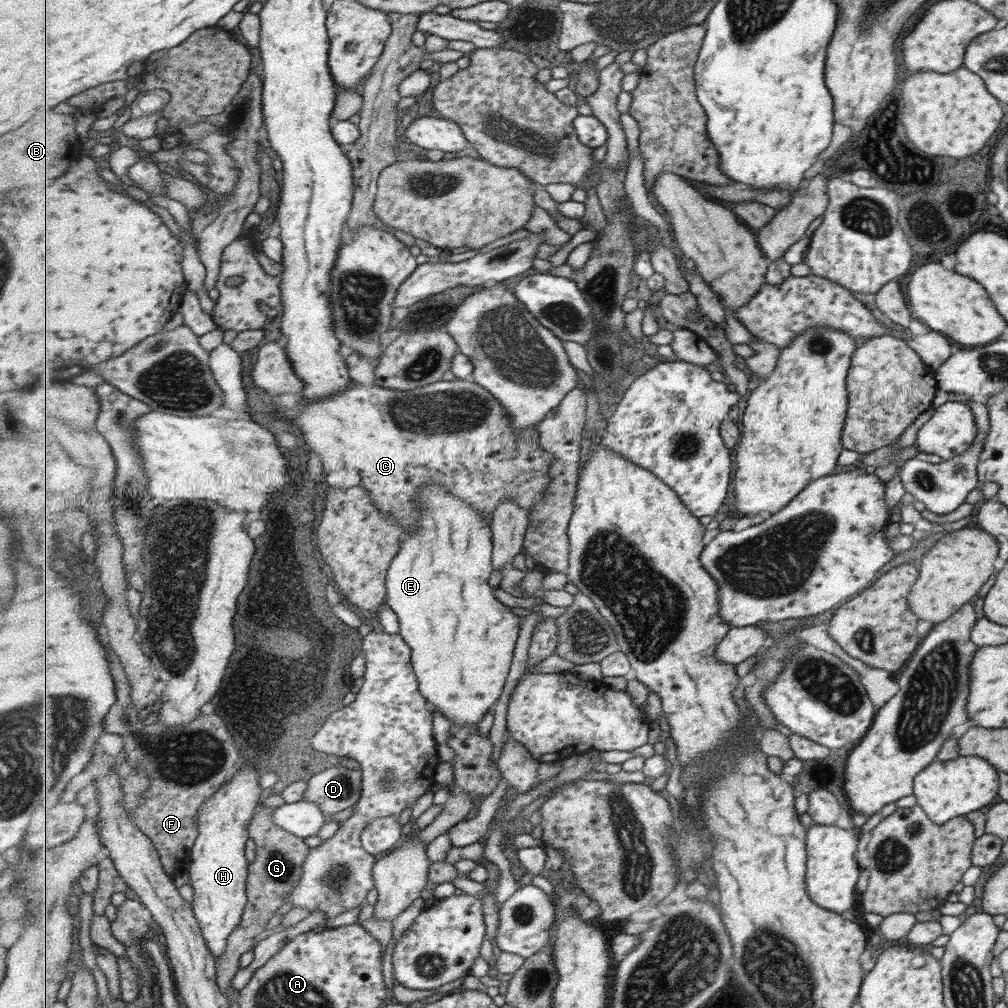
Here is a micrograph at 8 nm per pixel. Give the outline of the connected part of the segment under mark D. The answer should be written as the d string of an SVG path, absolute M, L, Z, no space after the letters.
M321 768L307 781L304 800L318 804L328 816L355 806L361 798L363 775L360 769Z

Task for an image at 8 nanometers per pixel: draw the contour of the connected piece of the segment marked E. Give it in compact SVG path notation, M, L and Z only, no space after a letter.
M431 483L425 484L425 487L419 491L418 501L420 502L420 520L414 526L414 530L406 530L405 537L402 539L401 551L399 555L393 559L388 575L386 578L386 587L388 595L386 596L387 604L399 615L401 623L400 633L407 641L407 644L412 648L412 662L414 665L415 674L418 676L418 683L423 697L440 710L451 722L456 726L473 726L477 725L485 718L485 714L489 710L493 710L497 702L504 694L504 686L510 675L511 667L514 662L514 651L518 645L518 638L521 634L521 622L523 618L513 614L509 607L505 606L497 600L495 596L495 588L489 586L489 578L493 574L494 569L494 544L491 518L483 517L474 506L468 504L464 500L450 494L447 487Z

